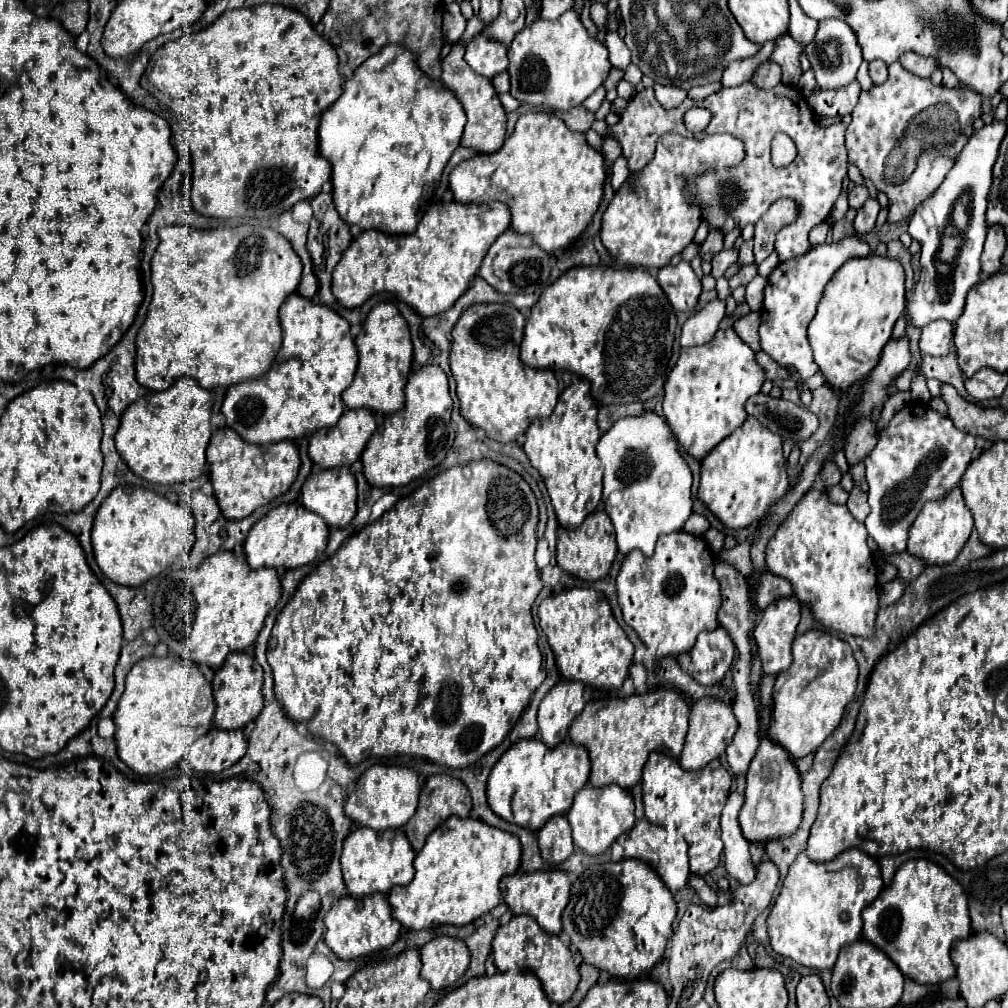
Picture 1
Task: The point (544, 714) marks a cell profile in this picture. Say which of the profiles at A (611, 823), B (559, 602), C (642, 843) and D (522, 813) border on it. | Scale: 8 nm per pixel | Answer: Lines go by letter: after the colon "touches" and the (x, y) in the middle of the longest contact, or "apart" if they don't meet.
A: apart
B: touches (574, 680)
C: apart
D: touches (554, 745)

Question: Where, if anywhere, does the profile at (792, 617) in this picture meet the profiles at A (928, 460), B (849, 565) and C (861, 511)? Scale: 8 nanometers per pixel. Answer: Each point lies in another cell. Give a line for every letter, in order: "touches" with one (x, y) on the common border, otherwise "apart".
A: apart
B: touches (797, 599)
C: apart

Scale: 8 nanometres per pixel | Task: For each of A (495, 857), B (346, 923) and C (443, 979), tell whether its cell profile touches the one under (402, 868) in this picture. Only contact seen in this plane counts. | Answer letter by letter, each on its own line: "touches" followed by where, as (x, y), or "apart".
A: touches (410, 881)
B: touches (365, 896)
C: apart

